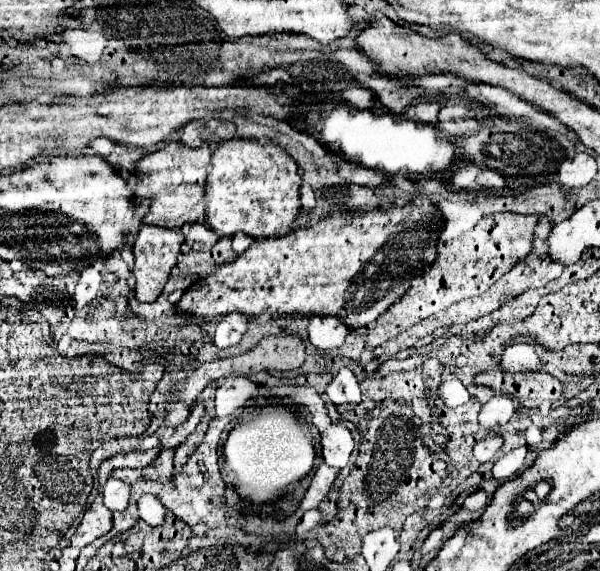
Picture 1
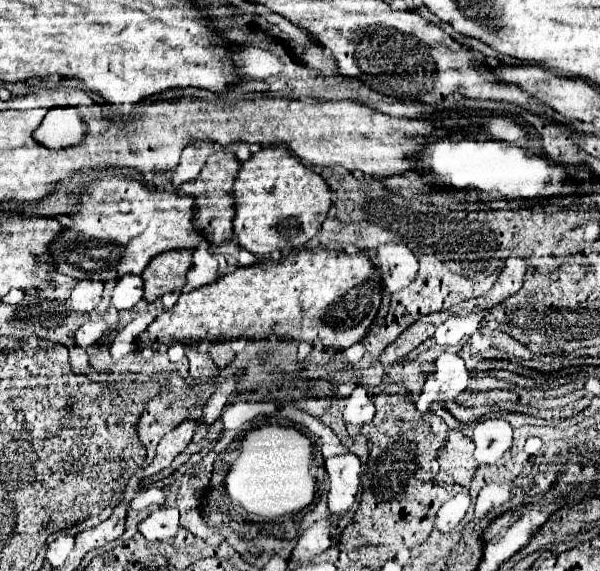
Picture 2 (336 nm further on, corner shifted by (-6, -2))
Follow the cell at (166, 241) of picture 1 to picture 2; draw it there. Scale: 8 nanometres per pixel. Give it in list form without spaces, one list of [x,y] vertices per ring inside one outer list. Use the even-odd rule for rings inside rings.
[[[189,250],[163,252],[163,256],[157,256],[153,262],[149,262],[149,268],[141,274],[145,282],[145,300],[153,302],[167,292],[181,290],[187,282],[185,274],[191,264],[193,256]]]

